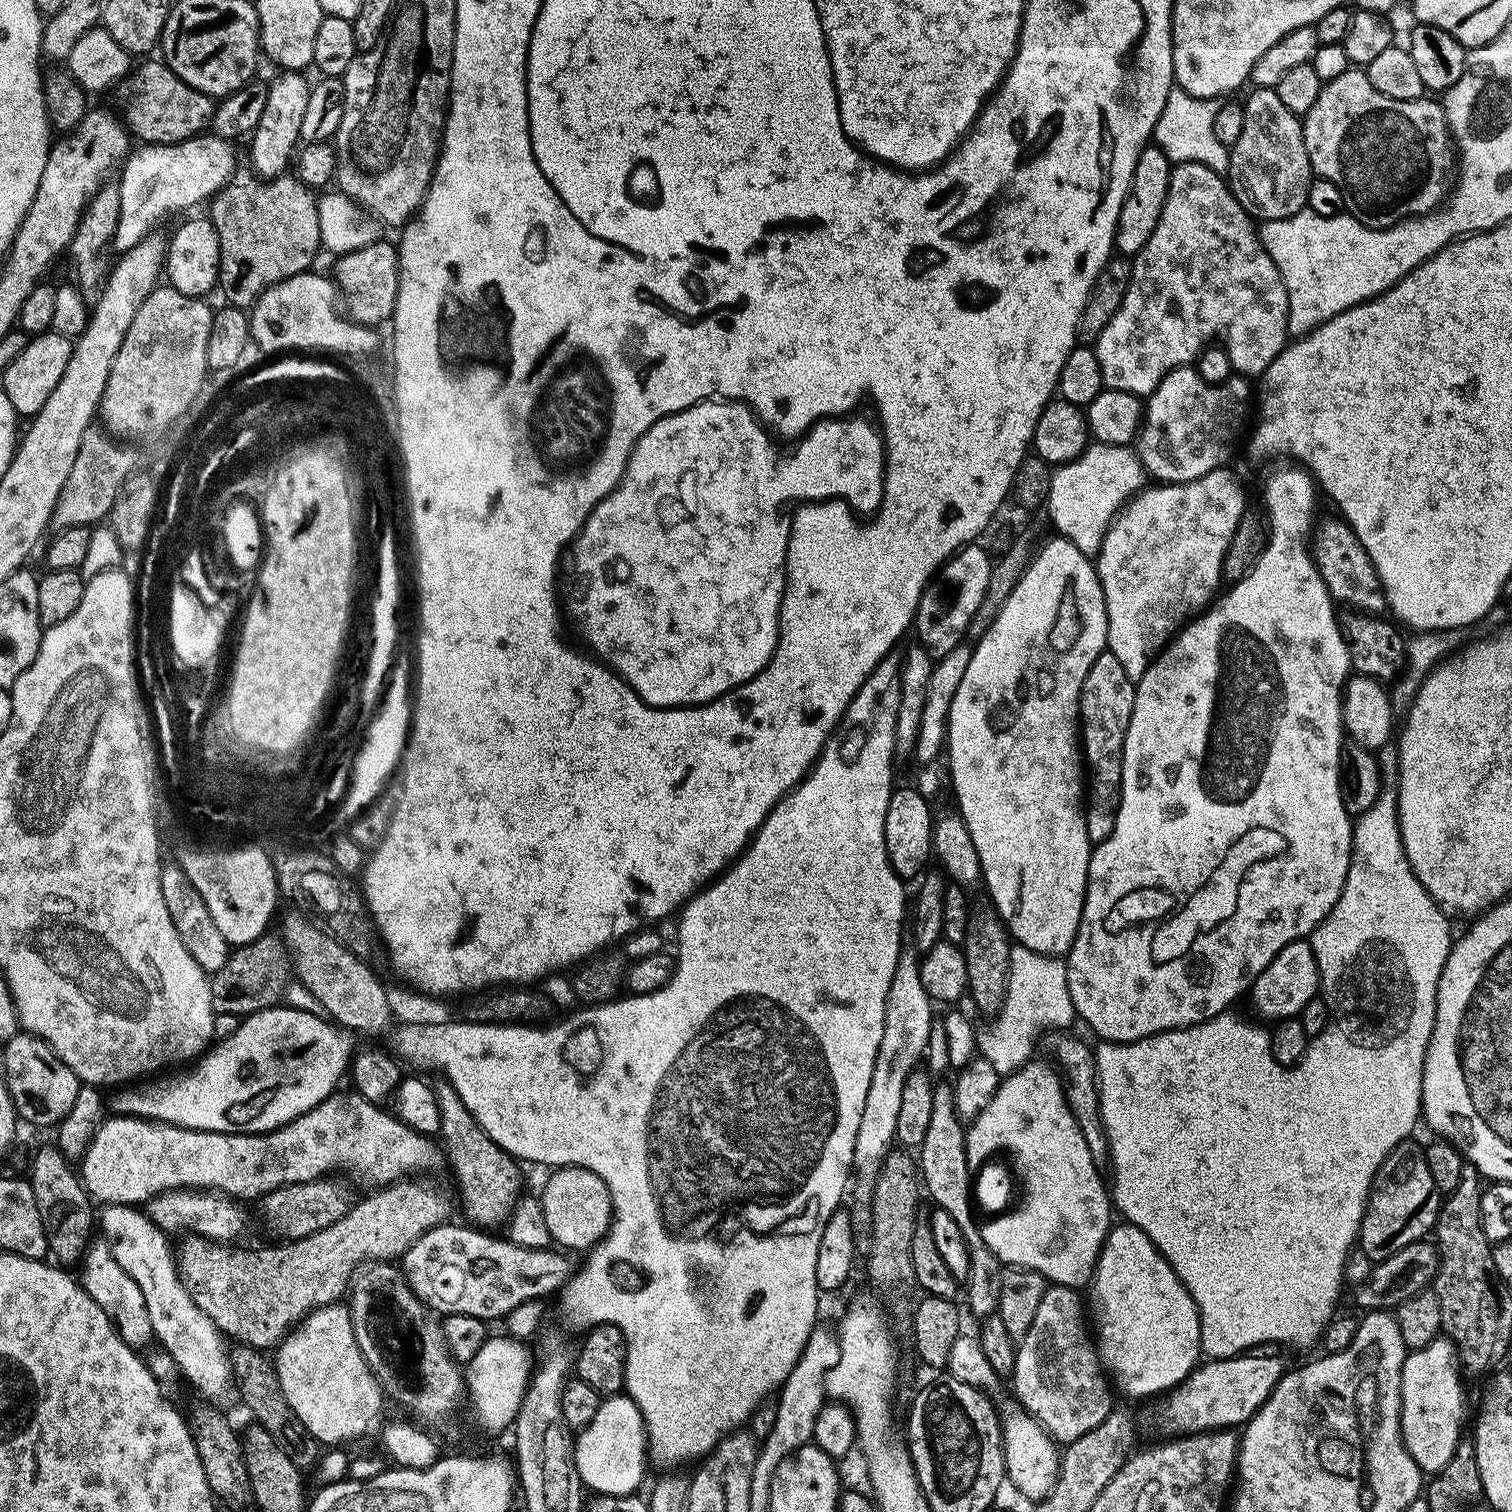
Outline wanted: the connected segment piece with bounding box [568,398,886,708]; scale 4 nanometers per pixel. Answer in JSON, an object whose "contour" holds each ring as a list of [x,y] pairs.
{"contour":[[[724,398],[702,400],[686,410],[670,414],[654,422],[654,426],[650,426],[650,430],[646,430],[646,434],[638,438],[626,462],[626,470],[622,474],[620,485],[609,496],[602,498],[602,502],[594,506],[594,510],[586,518],[576,539],[570,545],[572,557],[568,560],[568,612],[580,623],[580,632],[584,635],[585,642],[593,648],[591,651],[616,675],[621,676],[646,704],[654,708],[682,708],[708,704],[719,696],[729,695],[733,688],[754,678],[772,661],[780,637],[780,603],[784,597],[784,563],[788,553],[790,527],[786,512],[784,516],[784,503],[787,500],[815,502],[827,500],[833,495],[832,472],[828,469],[832,464],[832,448],[824,436],[844,436],[843,499],[848,502],[860,500],[861,510],[872,514],[880,507],[880,500],[884,497],[886,449],[883,435],[871,419],[863,420],[856,415],[849,414],[839,418],[819,420],[812,425],[811,434],[797,439],[794,444],[796,449],[786,453],[785,456],[772,445],[773,437],[769,429],[764,427],[747,404],[729,402]]]}

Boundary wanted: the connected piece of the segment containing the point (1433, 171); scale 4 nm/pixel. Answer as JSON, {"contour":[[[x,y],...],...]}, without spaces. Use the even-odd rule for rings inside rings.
{"contour":[[[1352,66],[1323,85],[1317,101],[1302,116],[1302,123],[1306,154],[1313,173],[1319,179],[1334,182],[1334,186],[1342,190],[1345,213],[1367,228],[1389,228],[1412,216],[1435,212],[1453,187],[1458,152],[1439,99],[1390,98],[1382,94],[1382,90],[1374,90],[1367,71]]]}

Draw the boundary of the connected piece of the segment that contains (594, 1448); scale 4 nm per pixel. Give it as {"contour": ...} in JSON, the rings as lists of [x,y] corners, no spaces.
{"contour":[[[612,1394],[601,1399],[598,1414],[582,1429],[574,1440],[572,1449],[576,1459],[576,1469],[580,1483],[585,1489],[593,1488],[593,1493],[602,1496],[630,1496],[637,1491],[636,1487],[644,1480],[644,1467],[649,1467],[648,1438],[644,1430],[644,1419],[638,1406],[626,1394]]]}

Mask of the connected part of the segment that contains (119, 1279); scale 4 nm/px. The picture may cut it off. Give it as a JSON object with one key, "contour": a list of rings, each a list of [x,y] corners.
{"contour":[[[103,1242],[89,1243],[79,1261],[79,1268],[80,1284],[86,1290],[86,1294],[90,1294],[90,1298],[94,1298],[94,1302],[98,1302],[98,1306],[102,1306],[106,1318],[110,1318],[110,1322],[116,1328],[116,1333],[120,1335],[122,1342],[126,1342],[137,1350],[147,1349],[149,1347],[147,1344],[150,1342],[152,1344],[154,1337],[145,1299],[142,1298],[142,1292],[137,1283],[118,1266],[118,1262],[114,1260],[114,1256],[106,1244]]]}

